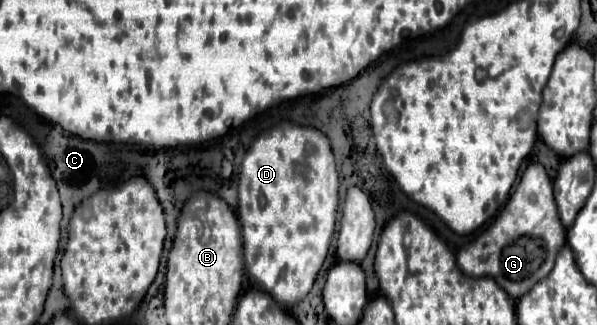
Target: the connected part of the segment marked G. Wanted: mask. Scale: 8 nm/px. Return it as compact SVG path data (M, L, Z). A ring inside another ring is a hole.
M531 160L505 208L483 234L467 242L457 252L457 262L467 276L493 276L499 286L511 294L511 298L521 298L527 294L527 290L531 290L531 286L535 286L553 270L555 258L565 244L567 232L559 218L553 182L543 164Z

